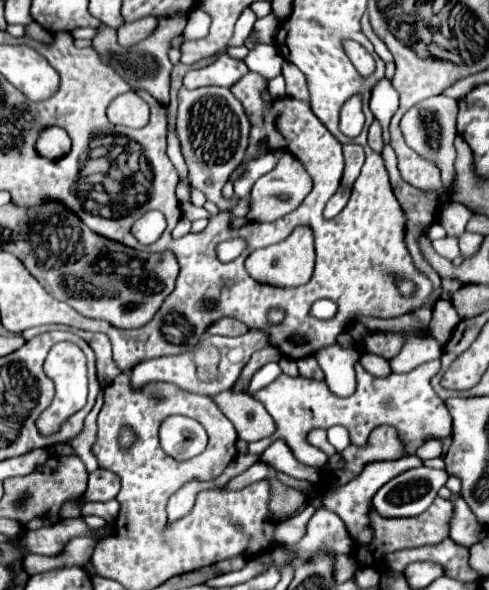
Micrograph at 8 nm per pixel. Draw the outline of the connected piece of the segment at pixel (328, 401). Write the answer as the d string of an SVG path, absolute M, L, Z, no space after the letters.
M432 360L428 364L422 364L414 368L408 374L390 374L388 378L376 380L370 376L360 362L356 362L356 392L348 398L340 398L328 390L328 384L308 380L302 376L286 376L280 374L274 382L264 386L258 392L252 392L252 398L260 400L268 414L274 418L276 432L248 444L248 454L262 454L274 440L282 438L290 446L292 454L298 462L306 466L324 468L328 462L328 456L324 456L322 450L306 444L306 434L312 428L330 428L334 424L340 424L348 430L350 442L354 446L368 444L368 436L378 426L392 426L400 434L400 442L404 444L406 454L414 454L428 438L450 438L452 436L452 418L448 410L444 408L444 402L436 396L430 380L440 370L440 360Z

